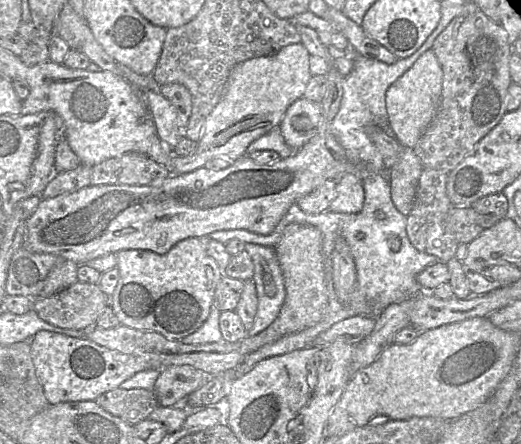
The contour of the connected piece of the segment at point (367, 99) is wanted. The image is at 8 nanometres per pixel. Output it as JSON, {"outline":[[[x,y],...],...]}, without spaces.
{"outline":[[[419,50],[406,58],[400,58],[393,64],[365,57],[354,51],[353,68],[342,82],[343,93],[338,112],[331,122],[332,133],[345,149],[351,162],[358,162],[367,173],[386,172],[384,161],[375,144],[371,141],[368,128],[373,122],[388,127],[386,109],[386,91],[401,77],[417,59]]]}

